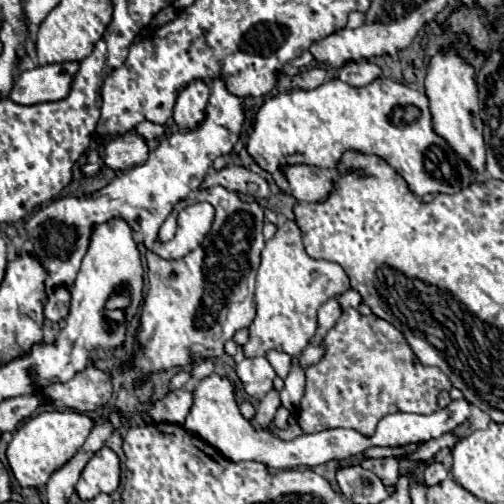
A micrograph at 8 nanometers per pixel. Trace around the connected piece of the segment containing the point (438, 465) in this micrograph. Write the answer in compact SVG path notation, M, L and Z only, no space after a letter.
M432 462L426 472L424 472L424 484L432 486L432 484L440 484L444 478L448 476L448 466L442 462Z

